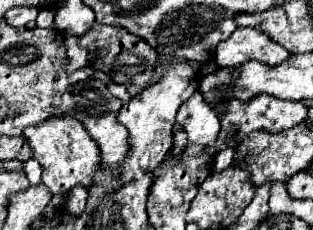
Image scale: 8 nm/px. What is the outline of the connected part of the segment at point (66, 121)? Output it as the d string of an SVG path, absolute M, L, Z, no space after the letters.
M60 110L58 114L52 114L50 118L42 120L42 124L28 126L22 134L26 142L30 142L30 148L34 150L32 158L38 160L42 166L42 182L50 188L52 194L72 190L76 184L90 188L92 176L100 162L100 150L82 126L82 122L74 120L72 116L66 116L66 112Z

